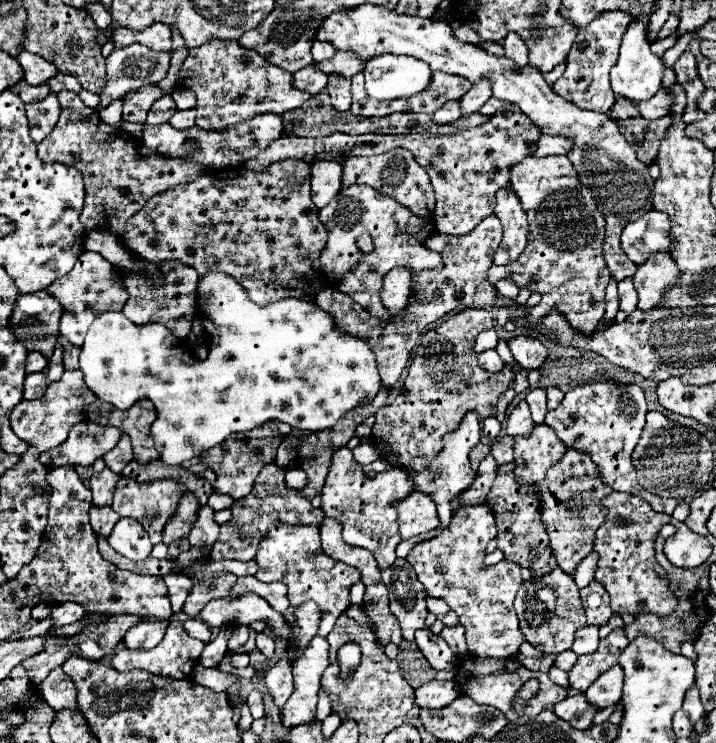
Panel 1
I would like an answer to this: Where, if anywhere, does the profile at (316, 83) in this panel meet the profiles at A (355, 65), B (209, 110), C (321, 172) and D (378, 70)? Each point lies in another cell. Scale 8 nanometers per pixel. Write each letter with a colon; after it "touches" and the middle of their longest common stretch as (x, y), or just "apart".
A: touches (320, 70)
B: touches (298, 88)
C: apart
D: apart

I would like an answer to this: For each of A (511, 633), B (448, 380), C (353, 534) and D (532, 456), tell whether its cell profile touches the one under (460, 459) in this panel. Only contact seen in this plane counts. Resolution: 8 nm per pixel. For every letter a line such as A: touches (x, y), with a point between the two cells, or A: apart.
A: touches (432, 537)
B: touches (444, 436)
C: touches (415, 481)
D: apart

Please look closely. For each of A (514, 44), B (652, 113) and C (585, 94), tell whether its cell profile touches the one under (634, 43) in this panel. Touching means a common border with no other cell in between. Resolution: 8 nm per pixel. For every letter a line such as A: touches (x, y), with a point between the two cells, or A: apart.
A: apart
B: touches (650, 98)
C: touches (617, 59)

